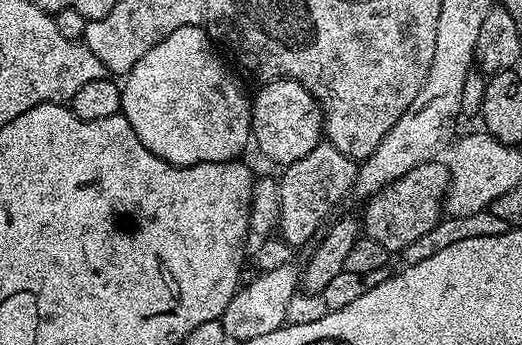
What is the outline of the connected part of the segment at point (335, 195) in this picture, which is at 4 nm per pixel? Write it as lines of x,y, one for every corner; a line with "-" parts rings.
327,140
321,141
320,145
306,152
302,160
287,163
283,167
284,175
279,175
278,178
280,184
279,237
289,242
293,248
304,245
307,247
317,237
316,229
327,220
328,213
344,197
347,199
351,195
352,185
356,179
356,168
357,163
353,159
338,152
338,148
331,146

